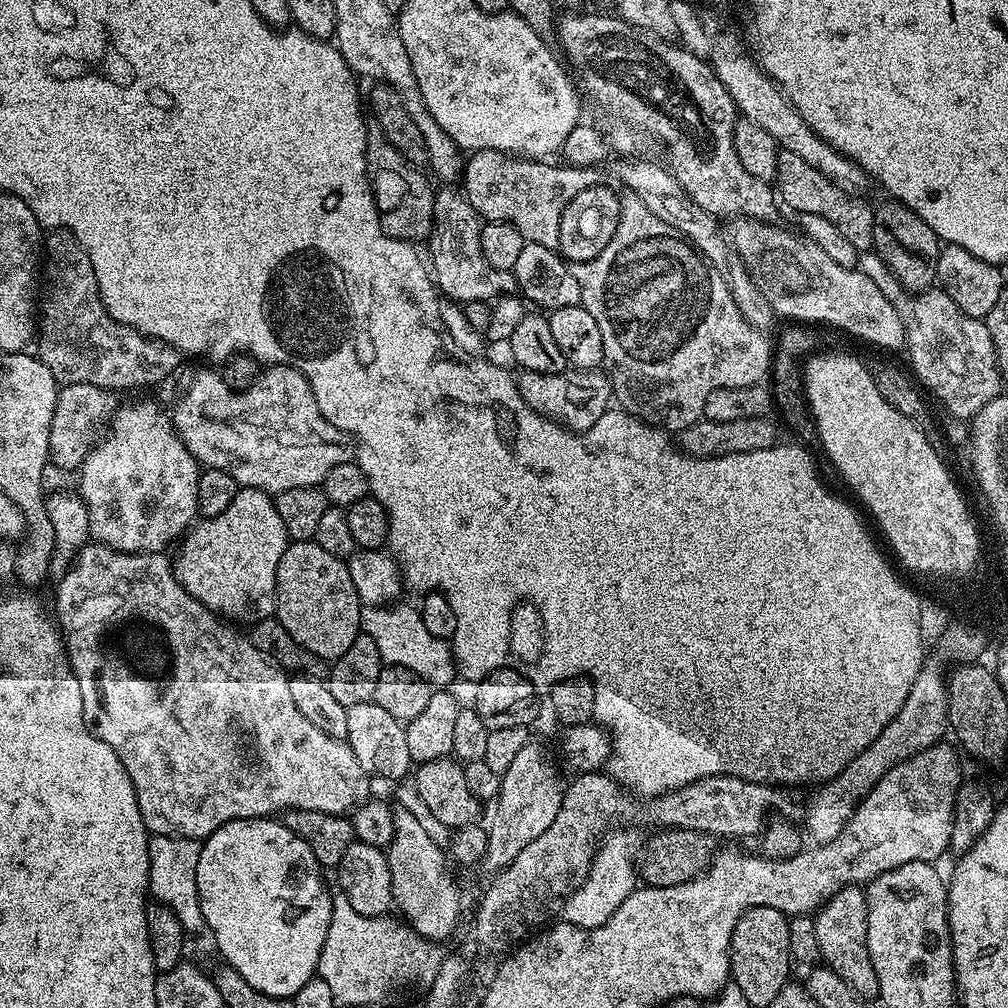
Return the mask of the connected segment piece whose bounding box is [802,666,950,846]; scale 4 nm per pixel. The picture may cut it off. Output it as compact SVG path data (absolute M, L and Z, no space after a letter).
M925 666L921 668L906 702L895 718L884 727L882 734L878 734L878 738L874 738L874 742L858 753L833 780L821 783L815 789L816 797L809 802L808 813L802 823L803 835L816 846L829 844L838 838L838 834L842 834L842 826L846 826L846 822L856 813L860 801L889 770L932 744L941 743L945 739L944 731L947 733L949 728L945 677L940 677L931 666Z

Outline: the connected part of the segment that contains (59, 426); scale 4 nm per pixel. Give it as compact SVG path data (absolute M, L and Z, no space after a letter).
M86 382L66 384L59 389L54 406L53 422L50 424L49 454L53 465L60 468L79 469L84 455L96 443L111 421L113 412L118 407L113 393L106 388L99 388Z

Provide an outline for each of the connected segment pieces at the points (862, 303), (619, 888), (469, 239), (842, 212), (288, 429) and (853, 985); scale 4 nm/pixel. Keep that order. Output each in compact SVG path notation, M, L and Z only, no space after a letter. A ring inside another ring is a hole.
M745 219L744 224L736 232L734 238L734 252L743 261L762 294L776 312L777 317L788 322L807 322L809 325L829 324L832 328L841 328L868 344L877 344L880 348L896 348L905 343L906 333L904 331L904 320L896 307L882 294L866 274L856 268L838 266L822 246L818 246L803 234L795 236L784 228L779 228L776 222L765 222L762 220Z
M615 832L605 835L596 850L596 857L592 859L586 882L582 882L582 886L578 886L576 893L564 904L563 923L573 924L579 928L602 926L610 918L610 914L614 914L614 910L618 910L618 906L622 906L622 902L626 902L626 898L634 890L633 885L628 883L631 882L632 876L634 880L636 840L628 832Z
M444 186L436 192L435 227L428 239L432 254L430 266L437 289L447 298L457 303L470 301L493 301L505 295L515 295L518 290L516 276L512 271L498 270L490 266L482 251L481 223L468 199L461 191Z
M781 151L774 184L778 189L779 199L783 203L785 200L796 211L796 214L818 214L834 222L834 226L838 226L842 234L852 237L852 245L857 250L868 250L873 247L872 231L876 221L873 205L859 200L856 197L859 195L840 188L830 178L826 178L826 174L810 166L810 162L804 162L798 154Z
M286 364L265 367L249 388L239 390L228 385L219 371L211 372L204 368L193 374L184 397L177 402L176 409L170 412L170 420L180 435L180 441L205 469L217 468L236 479L237 485L257 488L269 494L323 485L326 474L330 474L334 466L353 463L358 452L352 437L320 413L304 373ZM187 416L196 424L180 424Z
M860 886L838 890L820 905L815 913L814 934L818 934L820 960L834 970L861 1001L875 1001L879 997L878 974L874 974L874 962L870 962L870 950L866 946L868 929L868 897Z

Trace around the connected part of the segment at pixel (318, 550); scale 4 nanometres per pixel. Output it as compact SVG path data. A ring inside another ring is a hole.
M292 540L288 549L282 554L276 571L276 610L275 619L286 626L286 630L310 654L314 654L319 660L331 662L342 658L346 650L354 643L354 638L362 635L360 627L360 613L362 603L358 591L355 590L354 581L350 578L350 570L343 559L335 557L322 546L310 540Z

